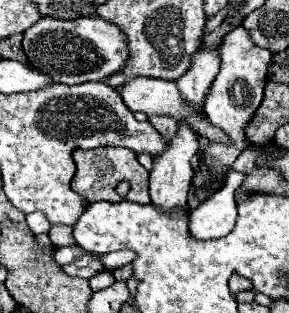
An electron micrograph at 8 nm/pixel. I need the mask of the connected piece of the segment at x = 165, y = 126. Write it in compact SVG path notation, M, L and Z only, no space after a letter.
M157 115L157 117L149 117L149 123L165 137L165 141L169 141L177 131L177 121L173 121L173 117Z

